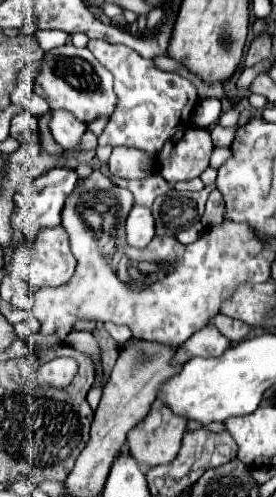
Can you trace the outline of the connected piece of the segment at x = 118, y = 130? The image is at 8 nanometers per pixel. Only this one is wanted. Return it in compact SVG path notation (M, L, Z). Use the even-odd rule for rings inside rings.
M90 40L88 50L102 66L106 66L114 74L114 90L118 94L118 110L110 116L100 136L100 144L134 146L146 150L152 158L156 158L164 142L172 138L176 130L188 124L188 118L198 104L194 84L178 74L160 70L154 60L146 60L138 52L122 44Z

